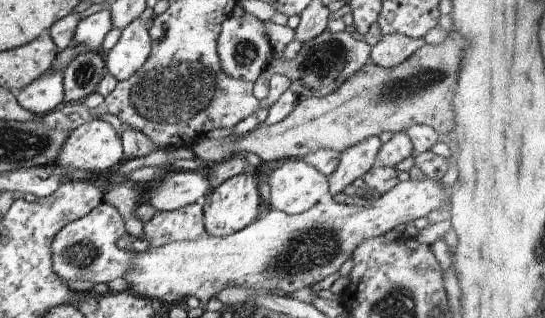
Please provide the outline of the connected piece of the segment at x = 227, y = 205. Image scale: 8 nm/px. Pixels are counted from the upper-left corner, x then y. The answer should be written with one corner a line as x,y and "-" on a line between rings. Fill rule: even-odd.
253,169
237,174
214,187
201,201
205,232
211,237
227,237
241,231
254,221
264,209
262,197
258,190
259,177
254,178

